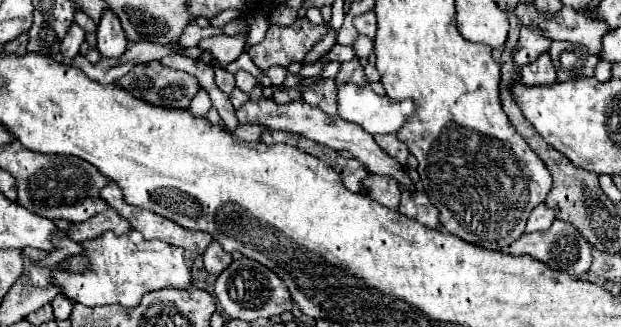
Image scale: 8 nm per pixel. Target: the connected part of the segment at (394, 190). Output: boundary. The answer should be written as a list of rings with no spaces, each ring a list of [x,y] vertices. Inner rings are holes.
[[[368,175],[364,181],[364,187],[370,191],[368,197],[378,201],[380,205],[388,209],[398,209],[400,205],[400,185],[392,177],[378,177],[378,175]]]

